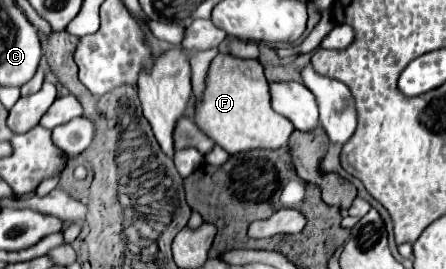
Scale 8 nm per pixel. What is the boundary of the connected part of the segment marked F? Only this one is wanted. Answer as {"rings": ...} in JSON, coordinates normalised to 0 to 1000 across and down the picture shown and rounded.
{"rings":[[[502,197],[484,204],[471,234],[457,368],[435,398],[435,442],[439,465],[516,576],[570,554],[614,561],[646,546],[650,502],[664,487],[641,435],[610,405],[605,316],[592,286],[587,242],[574,219],[534,219]]]}

